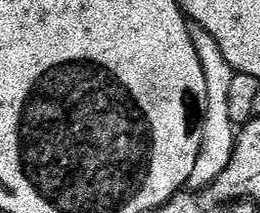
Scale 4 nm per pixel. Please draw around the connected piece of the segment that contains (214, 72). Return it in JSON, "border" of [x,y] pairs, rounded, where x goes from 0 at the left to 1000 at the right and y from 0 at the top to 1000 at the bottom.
{"border":[[[735,117],[731,164],[738,207],[754,225],[754,263],[769,263],[769,319],[785,319],[785,394],[792,399],[792,563],[777,577],[769,732],[754,751],[754,789],[738,789],[738,826],[723,859],[727,887],[758,901],[812,873],[831,836],[877,789],[877,770],[892,751],[908,662],[908,592],[900,610],[900,535],[885,521],[885,455],[900,441],[908,333],[877,300],[877,282],[862,282],[862,244],[846,244],[846,207],[831,207],[831,188],[815,188],[815,150],[785,150],[785,131]]]}

